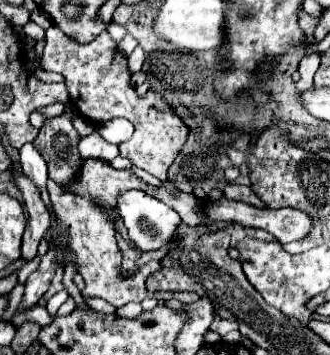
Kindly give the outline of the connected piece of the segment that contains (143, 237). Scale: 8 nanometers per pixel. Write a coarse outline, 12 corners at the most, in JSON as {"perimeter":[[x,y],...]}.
{"perimeter":[[141,191],[121,193],[115,211],[141,251],[167,245],[181,223]]}

